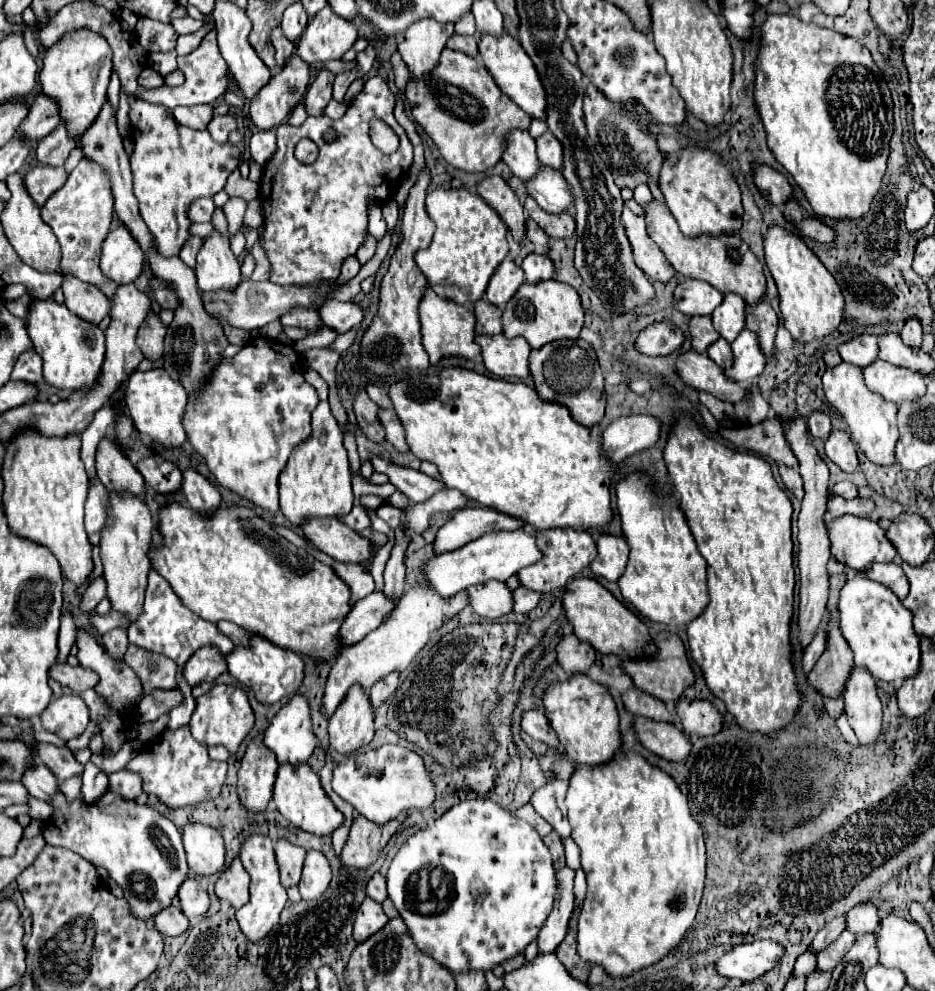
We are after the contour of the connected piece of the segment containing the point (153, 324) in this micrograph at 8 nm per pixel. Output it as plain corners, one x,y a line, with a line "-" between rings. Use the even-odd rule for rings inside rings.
149,312
143,320
139,334
137,334
137,346
143,350
143,354
149,360
157,360
163,354
163,338
165,338
167,326
159,320
157,314

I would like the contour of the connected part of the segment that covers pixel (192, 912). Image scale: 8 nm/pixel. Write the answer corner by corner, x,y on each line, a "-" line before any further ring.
187,878
179,892
179,904
181,904
181,912
187,916
187,918
195,918
195,916
205,916
207,908
209,908
209,896
207,896
207,890
201,886
199,880
193,880
193,878

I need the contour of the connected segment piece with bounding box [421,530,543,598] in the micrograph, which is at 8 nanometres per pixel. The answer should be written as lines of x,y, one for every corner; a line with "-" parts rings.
515,530
515,532
489,532
453,552
443,552
437,556
431,556
427,560
423,560
421,564
421,572
425,574
425,578
435,586
435,590
445,596
451,598
457,592
475,586
475,584
483,584
489,580
501,580
505,582
509,576
517,574
521,568
535,564
537,560
541,560
543,554
535,544
535,536
525,532
525,530

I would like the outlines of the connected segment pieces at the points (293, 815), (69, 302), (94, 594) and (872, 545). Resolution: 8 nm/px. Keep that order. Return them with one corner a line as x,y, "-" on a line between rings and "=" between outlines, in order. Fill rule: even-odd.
281,764
277,772
277,780
273,784
273,802
277,810
297,828
317,834
317,836
327,836
333,834
333,830
343,822
343,814
333,806
333,802
327,798
327,794
321,788
319,776
307,766
307,764
297,764
293,768
291,764
=
63,276
63,294
65,306
87,322
99,324
109,314
109,298
93,284
85,284
73,276
=
97,576
91,584
89,584
89,588
85,590
85,594
83,594
83,602
81,602
81,608
83,610
93,610
103,598
105,598
105,578
103,576
=
841,516
833,522
829,522
827,530
829,530
829,538
831,538
831,554
837,558
837,562
847,564
849,568
855,568
859,572
869,568
873,562
893,562
897,556
897,550
893,548
893,544
889,544
885,530
869,518

